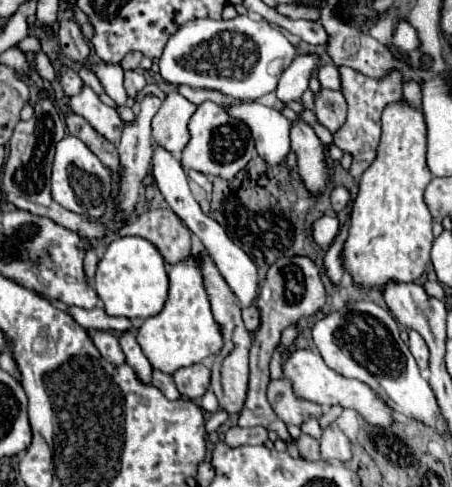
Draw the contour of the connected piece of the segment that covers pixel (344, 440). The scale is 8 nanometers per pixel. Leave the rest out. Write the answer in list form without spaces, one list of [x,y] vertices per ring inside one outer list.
[[[331,423],[325,431],[323,437],[319,439],[321,443],[321,457],[323,459],[339,459],[339,461],[347,461],[351,457],[351,441],[349,437],[335,427],[337,423]]]

